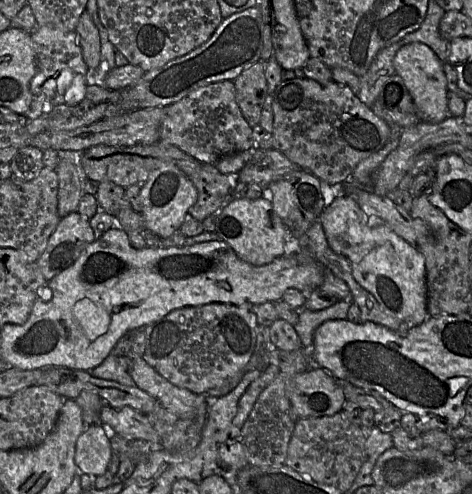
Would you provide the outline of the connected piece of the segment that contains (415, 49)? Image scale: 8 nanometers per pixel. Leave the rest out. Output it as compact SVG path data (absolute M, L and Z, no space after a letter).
M407 44L396 53L393 66L394 73L405 83L422 122L437 123L450 116L444 63L431 48L424 44Z

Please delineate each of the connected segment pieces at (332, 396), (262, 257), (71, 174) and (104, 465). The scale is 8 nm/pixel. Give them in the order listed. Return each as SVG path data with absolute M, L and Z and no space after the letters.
M319 367L292 377L287 383L287 396L298 418L335 415L346 401L340 383Z
M234 196L228 199L221 209L212 215L216 215L218 218L215 233L243 261L262 266L271 263L276 258L285 256L289 252L286 242L290 232L274 211L268 198L260 197L250 200Z
M69 150L59 151L58 166L58 214L61 218L77 211L80 199L85 194L87 176L81 163L81 154Z
M100 423L88 425L75 447L75 464L83 474L99 476L108 469L111 457L111 432Z

